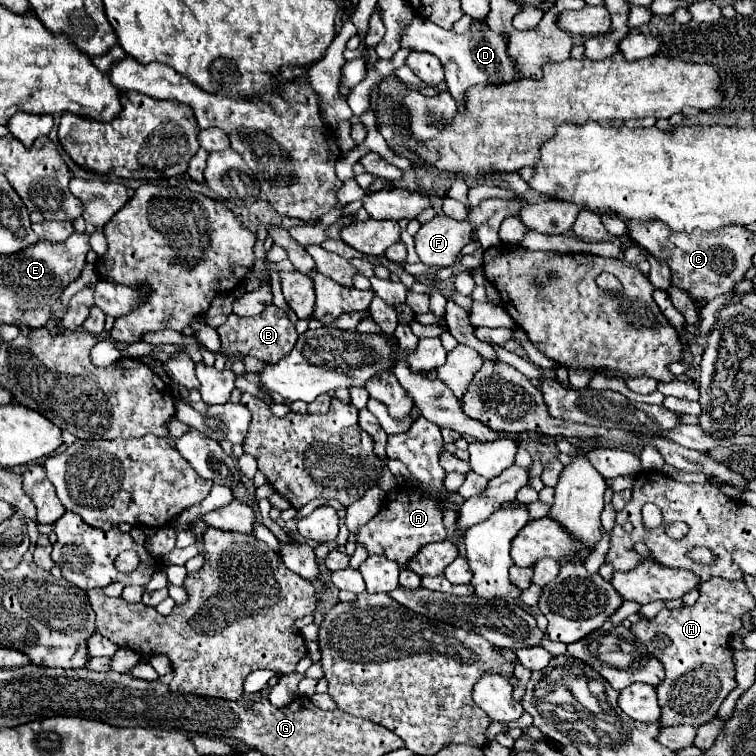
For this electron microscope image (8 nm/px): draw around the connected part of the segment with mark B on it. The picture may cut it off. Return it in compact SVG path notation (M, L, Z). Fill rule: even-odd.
M274 304L266 306L266 310L262 314L250 316L250 318L230 314L228 320L218 328L218 334L222 338L222 350L230 352L228 358L232 358L232 360L238 354L250 354L262 362L278 362L282 356L286 356L294 348L294 344L298 340L296 326L290 322L288 314Z

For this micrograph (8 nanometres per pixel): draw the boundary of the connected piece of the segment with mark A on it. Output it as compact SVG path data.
M418 418L408 432L388 436L388 458L402 462L410 470L414 484L404 488L396 498L386 498L380 512L368 524L358 528L356 544L362 544L368 554L386 554L386 558L394 560L400 568L408 568L410 558L414 558L424 544L446 540L442 524L444 510L458 514L460 506L448 500L450 492L444 488L446 472L438 464L443 446L440 428L426 418Z

